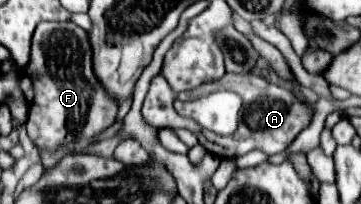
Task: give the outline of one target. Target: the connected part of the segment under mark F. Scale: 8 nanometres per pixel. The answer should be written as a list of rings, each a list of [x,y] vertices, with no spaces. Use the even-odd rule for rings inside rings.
[[[43,21],[37,25],[31,39],[31,57],[21,69],[19,87],[29,103],[27,133],[31,141],[39,145],[45,167],[91,145],[93,137],[111,127],[117,115],[117,103],[103,91],[93,75],[87,33],[71,21]]]

